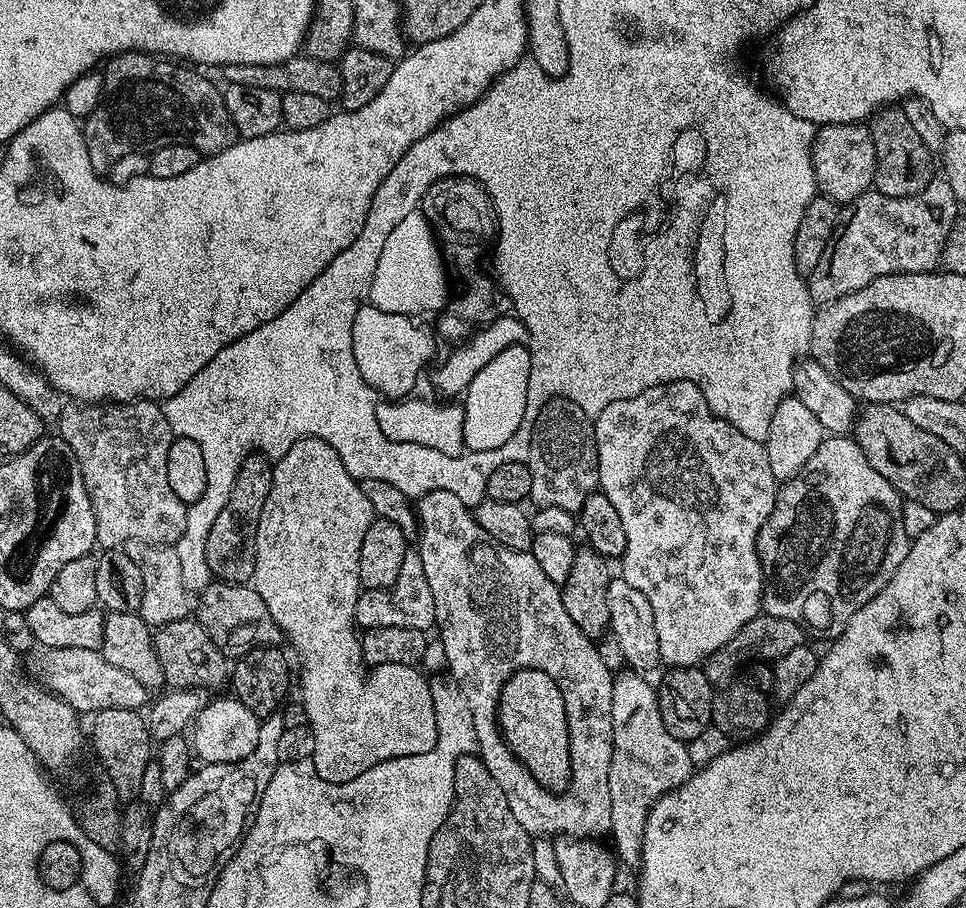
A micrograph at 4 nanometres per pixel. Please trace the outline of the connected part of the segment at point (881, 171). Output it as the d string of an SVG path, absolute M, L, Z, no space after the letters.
M900 106L877 108L870 117L870 131L874 138L874 158L876 159L875 191L902 198L917 196L934 179L932 159L934 153L918 138L917 131L909 123Z

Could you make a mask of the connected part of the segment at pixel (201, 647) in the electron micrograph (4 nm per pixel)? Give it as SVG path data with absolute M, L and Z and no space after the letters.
M185 618L178 622L163 624L155 629L154 650L158 654L158 666L162 666L165 685L169 689L181 688L220 688L229 683L230 660L222 650L218 650L216 643L206 634L199 619Z

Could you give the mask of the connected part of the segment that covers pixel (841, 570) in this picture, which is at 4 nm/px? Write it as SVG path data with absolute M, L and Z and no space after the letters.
M844 434L829 435L814 450L814 458L794 478L779 485L774 510L756 539L764 571L763 611L799 624L809 633L825 632L828 638L838 637L846 630L846 622L890 582L894 570L906 558L909 543L910 537L902 526L900 493L866 462L866 454L862 454L855 439Z

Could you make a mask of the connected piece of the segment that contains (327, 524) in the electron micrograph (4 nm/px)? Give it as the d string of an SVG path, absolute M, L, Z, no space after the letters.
M306 436L295 440L286 450L283 458L272 465L272 485L270 494L266 498L266 506L262 506L262 518L258 522L258 534L256 535L256 561L254 562L254 574L250 584L256 589L256 593L266 602L266 610L270 610L270 618L280 627L283 639L292 643L294 651L300 655L300 696L308 715L308 727L314 734L314 754L312 765L316 772L326 782L341 784L350 782L352 777L358 774L366 774L370 766L378 766L378 762L390 758L402 758L409 754L426 754L436 745L436 739L440 733L440 722L434 714L434 698L430 694L430 683L416 666L398 666L397 664L373 664L364 663L364 655L360 649L360 636L356 625L356 607L362 591L360 575L358 574L358 554L362 550L362 538L366 538L366 530L370 530L374 513L370 506L370 498L366 498L363 487L346 470L342 458L338 458L336 451L325 440L319 440L316 436Z

